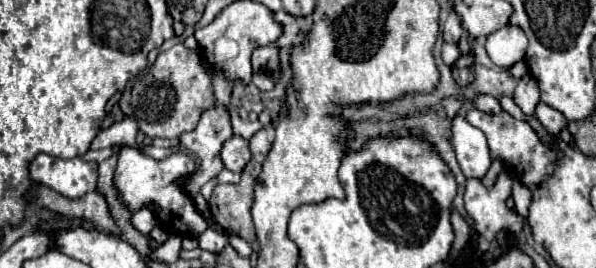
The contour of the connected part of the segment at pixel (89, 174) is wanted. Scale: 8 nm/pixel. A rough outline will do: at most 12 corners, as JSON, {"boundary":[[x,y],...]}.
{"boundary":[[37,155],[31,179],[77,199],[97,185],[97,163]]}

